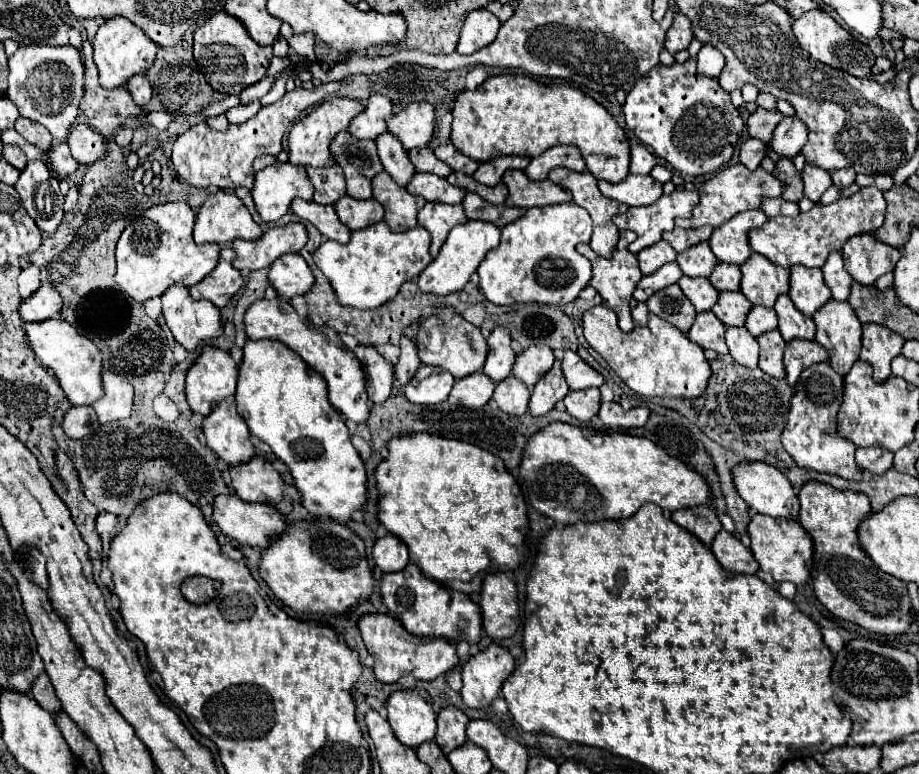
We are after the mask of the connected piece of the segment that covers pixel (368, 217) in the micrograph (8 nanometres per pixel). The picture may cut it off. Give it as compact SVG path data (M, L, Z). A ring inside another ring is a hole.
M344 195L342 199L338 199L338 203L334 203L334 209L336 209L340 221L350 231L374 225L374 223L382 221L382 217L384 217L384 207L380 203L376 203L376 199L358 201L358 199Z

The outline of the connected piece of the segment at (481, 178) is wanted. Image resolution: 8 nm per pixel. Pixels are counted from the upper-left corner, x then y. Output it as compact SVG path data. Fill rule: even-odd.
M506 155L506 157L496 157L492 161L480 163L478 171L472 175L478 183L482 185L496 185L500 183L504 171L508 169L526 169L526 165L530 163L528 157L518 157L518 155Z

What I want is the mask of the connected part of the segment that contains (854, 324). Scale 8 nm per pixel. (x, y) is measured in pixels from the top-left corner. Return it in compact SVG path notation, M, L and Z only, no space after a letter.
M830 299L814 315L816 341L828 349L828 361L834 371L846 375L860 353L862 323L854 315L850 303Z

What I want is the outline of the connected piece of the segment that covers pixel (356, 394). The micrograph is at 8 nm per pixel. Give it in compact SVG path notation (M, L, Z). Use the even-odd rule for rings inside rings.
M260 299L258 303L252 303L248 307L246 315L244 315L244 327L246 327L248 339L276 339L276 341L282 341L294 353L298 353L306 361L308 367L318 371L328 383L328 401L346 419L350 419L354 423L364 423L368 419L370 409L368 409L368 395L366 395L366 389L364 389L362 365L358 363L358 359L352 351L348 351L344 345L338 345L338 343L330 341L330 339L334 339L332 335L336 335L332 329L326 329L326 331L320 331L320 333L314 331L310 321L300 317L292 309L292 305L288 301L282 301L282 299L274 299L274 301Z

